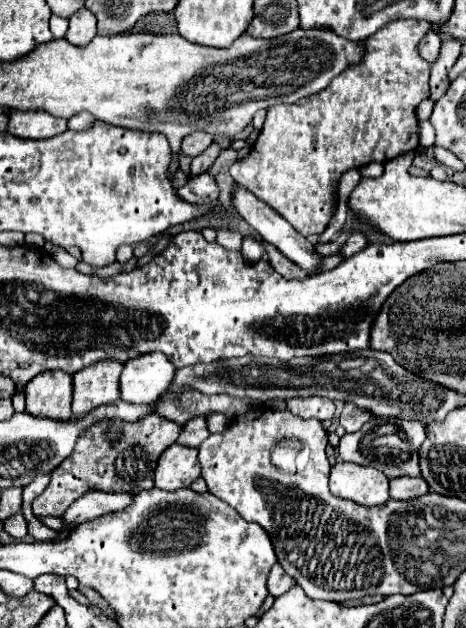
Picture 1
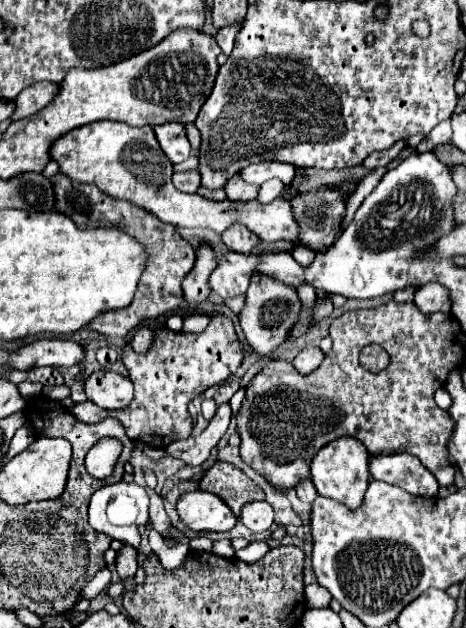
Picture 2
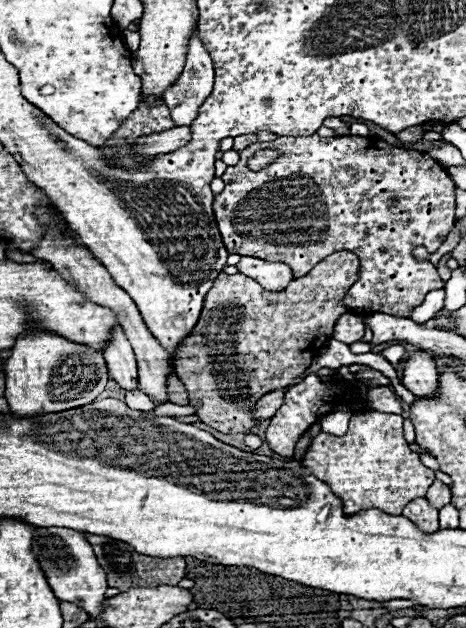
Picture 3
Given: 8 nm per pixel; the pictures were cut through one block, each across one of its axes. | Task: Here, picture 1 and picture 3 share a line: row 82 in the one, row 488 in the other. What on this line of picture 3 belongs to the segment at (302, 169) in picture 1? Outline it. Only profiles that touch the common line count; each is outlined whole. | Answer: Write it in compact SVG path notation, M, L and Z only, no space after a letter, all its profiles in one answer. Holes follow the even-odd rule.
M360 410L352 416L350 428L344 436L332 436L326 432L320 432L318 436L314 436L314 440L310 442L300 462L308 472L316 474L318 480L324 480L330 484L332 492L340 496L344 512L354 514L356 510L364 510L364 508L380 508L382 512L388 512L388 514L402 514L404 506L414 498L424 498L426 490L434 482L434 472L420 462L420 456L412 452L408 442L404 440L402 420L404 418L396 414Z

